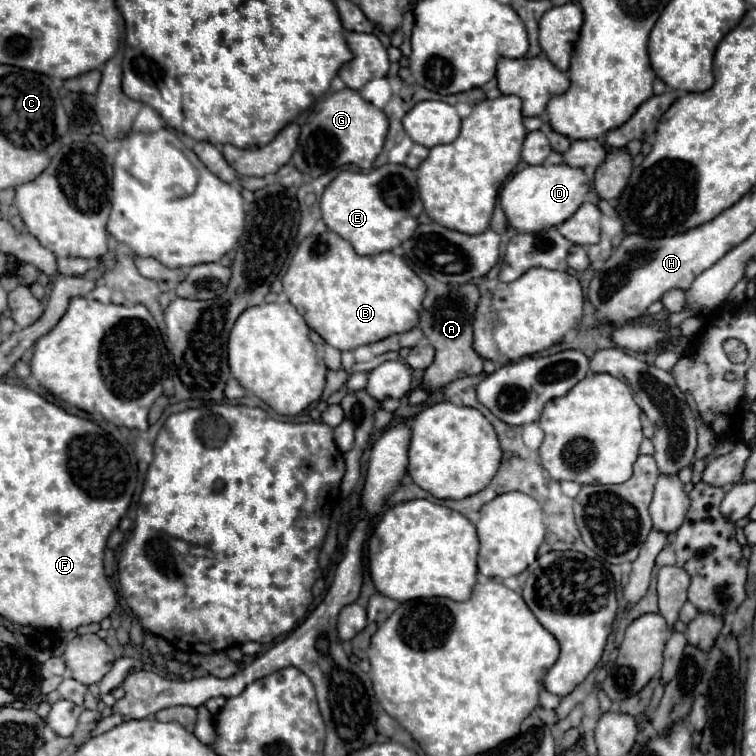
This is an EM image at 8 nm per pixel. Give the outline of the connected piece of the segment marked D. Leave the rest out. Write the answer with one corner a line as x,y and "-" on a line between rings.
540,164
526,166
516,172
500,192
500,204
512,228
520,230
544,230
544,226
558,226
564,218
570,218
590,192
588,176
582,168
572,168
568,164

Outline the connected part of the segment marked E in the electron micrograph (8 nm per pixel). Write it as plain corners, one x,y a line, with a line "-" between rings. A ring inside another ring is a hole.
384,164
370,172
340,172
324,190
320,200
324,224
348,240
362,256
380,254
400,246
418,226
422,202
416,186
416,172
402,164

